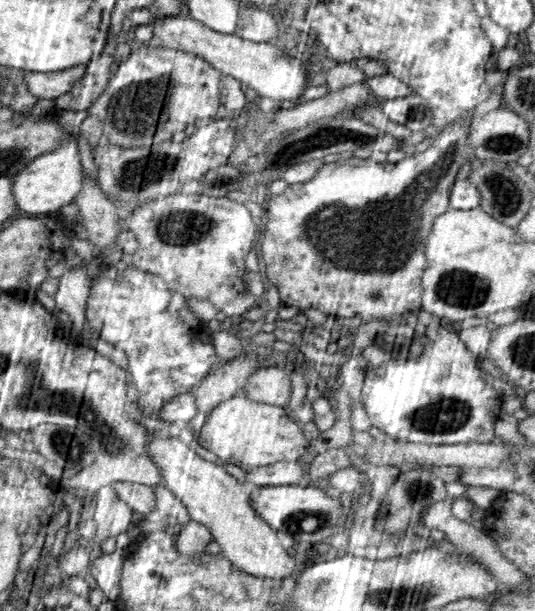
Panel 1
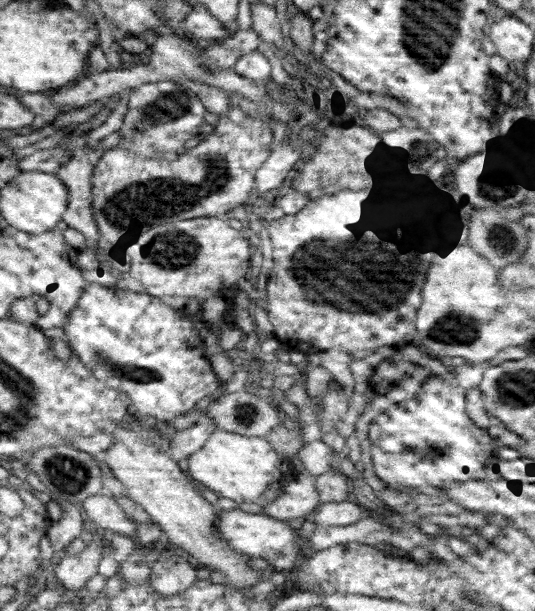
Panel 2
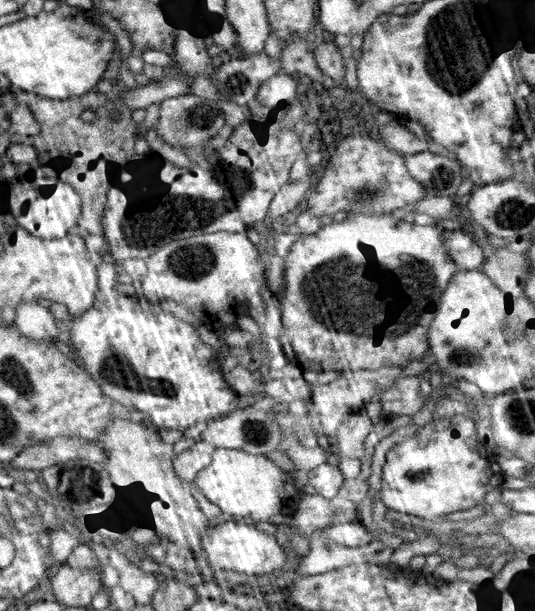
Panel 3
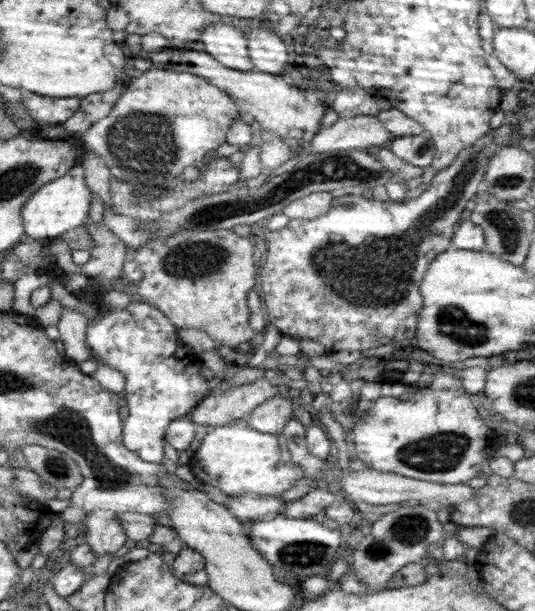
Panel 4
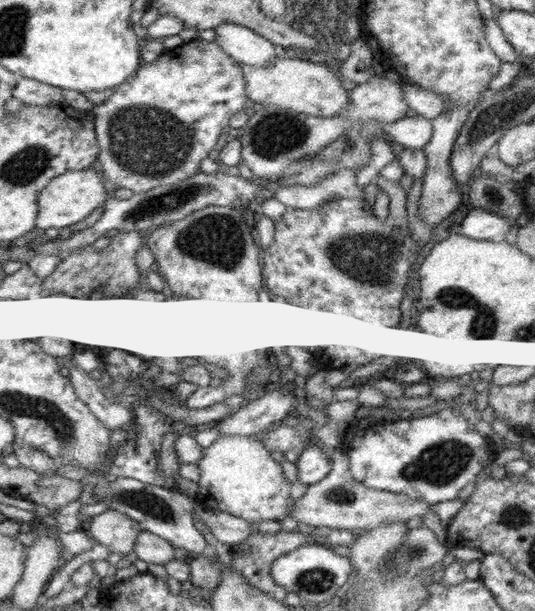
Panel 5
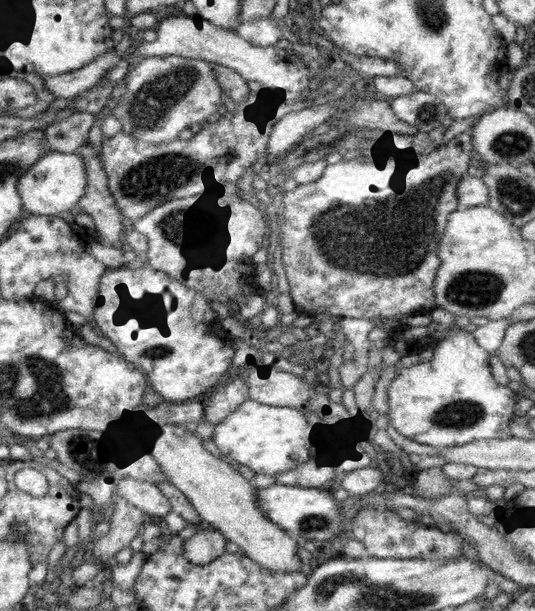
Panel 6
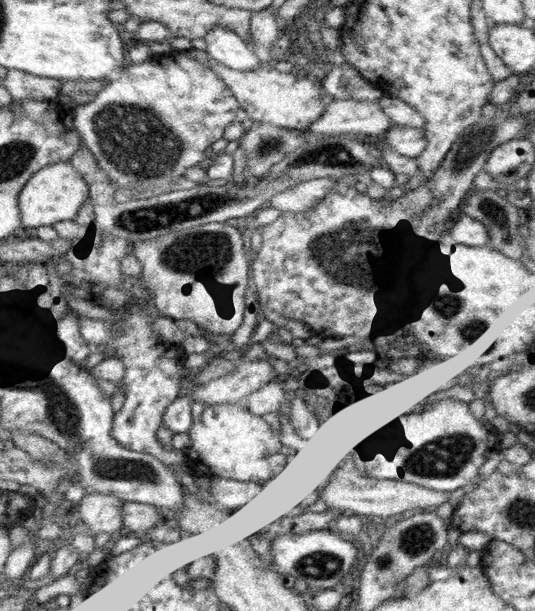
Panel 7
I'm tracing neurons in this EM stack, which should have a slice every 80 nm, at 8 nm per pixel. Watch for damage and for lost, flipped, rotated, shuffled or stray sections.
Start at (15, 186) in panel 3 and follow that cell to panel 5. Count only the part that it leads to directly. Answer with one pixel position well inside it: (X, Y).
(68, 200)

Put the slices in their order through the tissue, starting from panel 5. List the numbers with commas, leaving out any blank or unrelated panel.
5, 7, 4, 1, 6, 2, 3

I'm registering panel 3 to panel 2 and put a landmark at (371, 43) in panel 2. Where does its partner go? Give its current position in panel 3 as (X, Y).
(399, 67)

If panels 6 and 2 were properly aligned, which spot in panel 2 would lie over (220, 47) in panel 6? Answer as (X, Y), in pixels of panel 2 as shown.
(216, 74)

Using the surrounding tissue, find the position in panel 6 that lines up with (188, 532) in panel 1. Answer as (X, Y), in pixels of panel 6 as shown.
(205, 534)

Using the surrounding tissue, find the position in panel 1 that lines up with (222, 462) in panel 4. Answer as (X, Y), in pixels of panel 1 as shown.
(229, 432)

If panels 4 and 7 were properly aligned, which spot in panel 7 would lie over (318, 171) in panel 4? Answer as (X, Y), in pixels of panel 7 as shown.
(310, 158)

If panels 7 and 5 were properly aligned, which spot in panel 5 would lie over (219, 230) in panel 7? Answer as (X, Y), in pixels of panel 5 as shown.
(227, 213)

